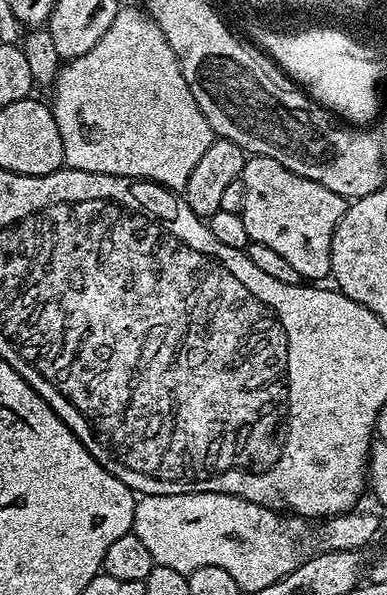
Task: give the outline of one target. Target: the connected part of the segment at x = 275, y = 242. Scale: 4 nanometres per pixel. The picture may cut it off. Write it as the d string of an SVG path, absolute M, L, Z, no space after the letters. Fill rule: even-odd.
M250 157L242 168L239 179L245 186L245 199L240 215L243 224L247 224L247 236L250 242L267 244L295 268L295 272L301 274L305 280L328 279L331 274L331 240L339 220L347 209L347 200L331 188L323 188L323 184L315 184L315 180L307 180L279 164L279 160L270 158Z

